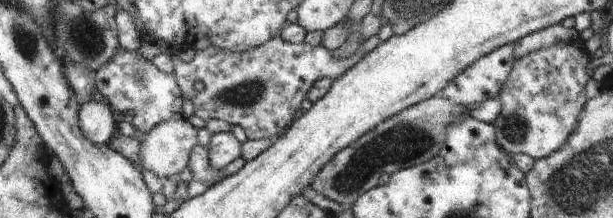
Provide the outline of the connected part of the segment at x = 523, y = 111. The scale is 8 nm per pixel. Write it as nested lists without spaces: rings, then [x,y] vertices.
[[[580,38],[514,60],[498,96],[501,113],[493,122],[500,148],[509,155],[528,155],[534,160],[562,148],[564,141],[576,128],[578,115],[587,101],[590,60]]]

